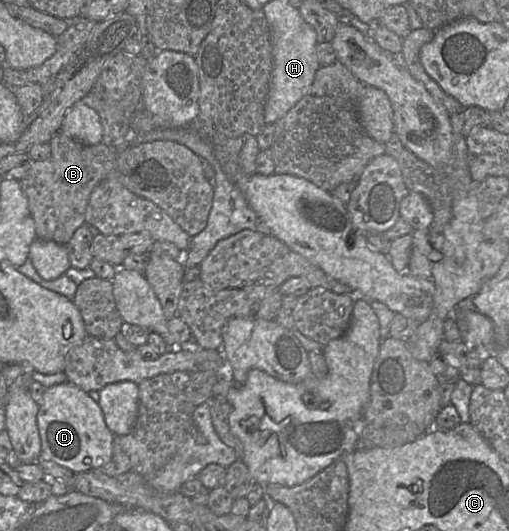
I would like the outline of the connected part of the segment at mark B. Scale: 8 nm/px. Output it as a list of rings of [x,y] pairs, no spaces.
[[[59,131],[50,140],[49,144],[51,147],[51,154],[49,158],[43,161],[33,161],[28,172],[19,180],[21,188],[28,198],[31,215],[35,223],[36,238],[47,241],[54,241],[58,244],[66,245],[71,240],[75,231],[83,224],[86,224],[85,212],[90,195],[94,188],[105,179],[117,180],[135,195],[147,199],[159,206],[161,209],[167,212],[169,216],[174,220],[174,222],[177,223],[191,237],[197,235],[206,227],[208,216],[212,208],[214,195],[213,187],[207,179],[204,171],[204,166],[205,164],[207,164],[207,161],[201,159],[186,146],[173,141],[156,140],[152,142],[141,143],[136,146],[129,146],[124,150],[116,150],[114,147],[109,146],[103,142],[96,145],[85,145],[75,139],[66,136],[62,131]]]

